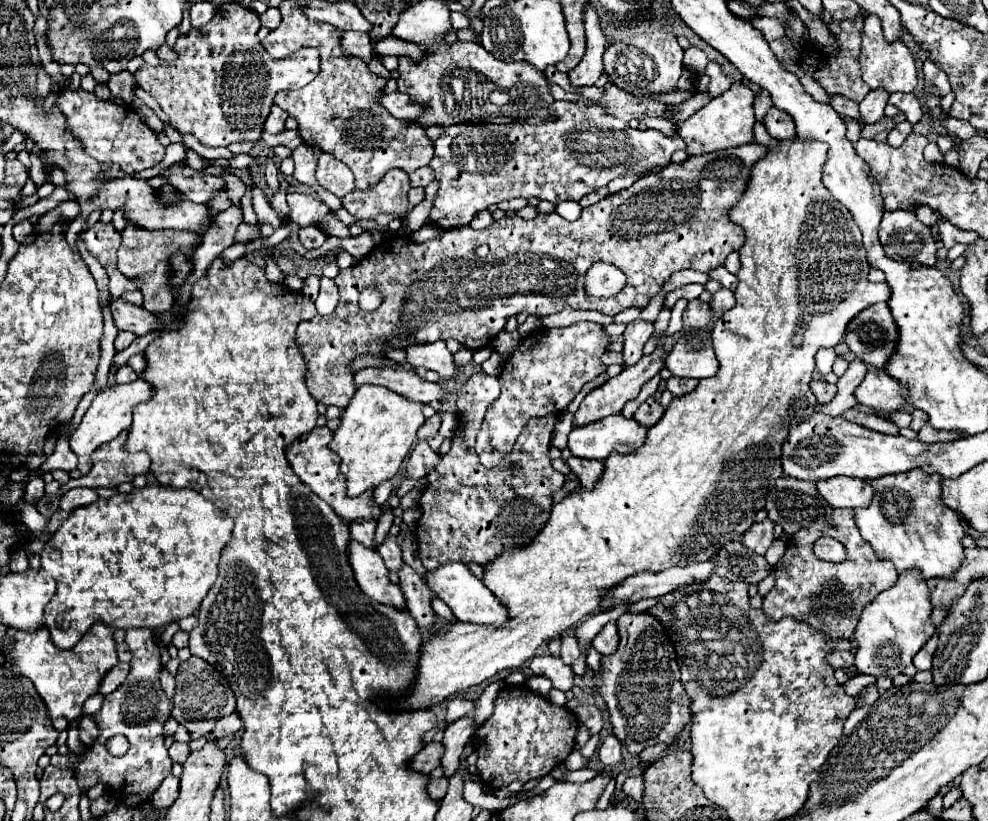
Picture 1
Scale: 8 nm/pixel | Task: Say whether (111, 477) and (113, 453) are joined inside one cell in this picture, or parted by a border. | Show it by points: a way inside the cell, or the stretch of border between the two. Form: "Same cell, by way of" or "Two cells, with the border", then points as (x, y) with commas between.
Same cell, by way of (112, 465)

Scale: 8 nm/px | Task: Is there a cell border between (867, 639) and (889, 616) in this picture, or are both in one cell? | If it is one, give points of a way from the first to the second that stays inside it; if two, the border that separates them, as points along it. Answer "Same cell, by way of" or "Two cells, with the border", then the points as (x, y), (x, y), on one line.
Same cell, by way of (880, 608)

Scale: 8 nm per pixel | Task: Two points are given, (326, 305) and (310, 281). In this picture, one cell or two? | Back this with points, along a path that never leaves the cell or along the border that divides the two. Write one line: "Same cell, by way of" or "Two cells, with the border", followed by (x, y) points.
Two cells, with the border (314, 303), (320, 291), (320, 280), (322, 276)

